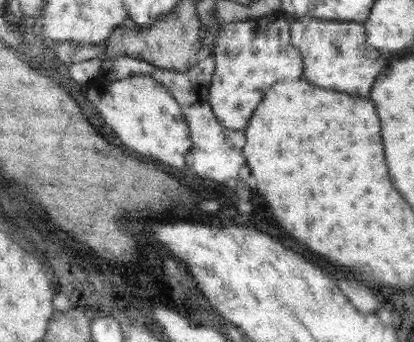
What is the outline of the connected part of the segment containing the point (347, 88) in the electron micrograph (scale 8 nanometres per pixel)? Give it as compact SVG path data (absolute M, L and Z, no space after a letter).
M288 14L282 16L290 23L292 44L302 55L304 79L322 88L356 94L356 97L368 97L376 77L381 73L388 58L384 52L368 44L363 23L342 19L329 21L314 17L298 20L290 18Z

